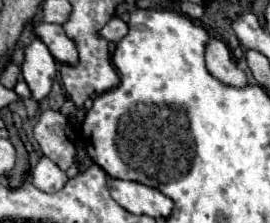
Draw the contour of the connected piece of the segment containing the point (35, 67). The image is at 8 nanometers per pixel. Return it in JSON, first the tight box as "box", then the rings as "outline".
{"box":[21,37,57,101],"outline":[[[33,37],[31,43],[25,47],[25,59],[21,69],[33,99],[41,101],[43,97],[47,97],[51,91],[53,79],[57,75],[57,61],[51,57],[47,45],[43,45],[39,37]]]}

